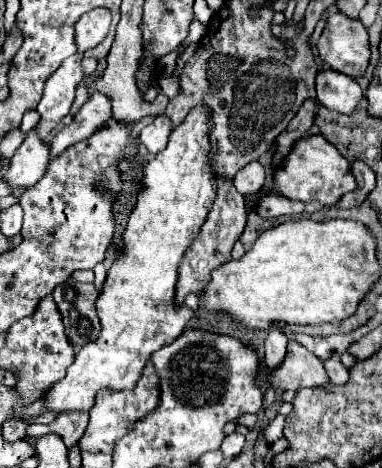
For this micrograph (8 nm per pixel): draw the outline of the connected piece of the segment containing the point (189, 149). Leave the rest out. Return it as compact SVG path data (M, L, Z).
M199 104L191 108L191 112L185 116L185 120L171 132L169 144L165 150L161 150L153 162L145 168L145 186L141 194L137 196L137 204L129 216L125 234L123 234L123 252L119 260L115 260L107 272L107 280L101 288L101 296L97 300L97 312L101 318L101 334L95 342L85 344L81 352L75 356L75 362L67 368L67 374L61 382L57 382L45 396L43 406L49 412L61 414L61 412L89 412L91 404L95 400L95 394L103 388L107 390L131 390L135 388L137 380L143 374L145 364L149 362L151 354L163 348L165 344L171 344L189 324L193 324L193 318L197 316L187 306L175 308L171 304L175 296L175 280L177 280L177 268L179 260L183 258L183 252L187 252L187 244L199 234L199 228L203 220L207 218L207 212L211 210L211 204L217 196L217 184L215 184L215 172L211 166L211 110L205 104Z

